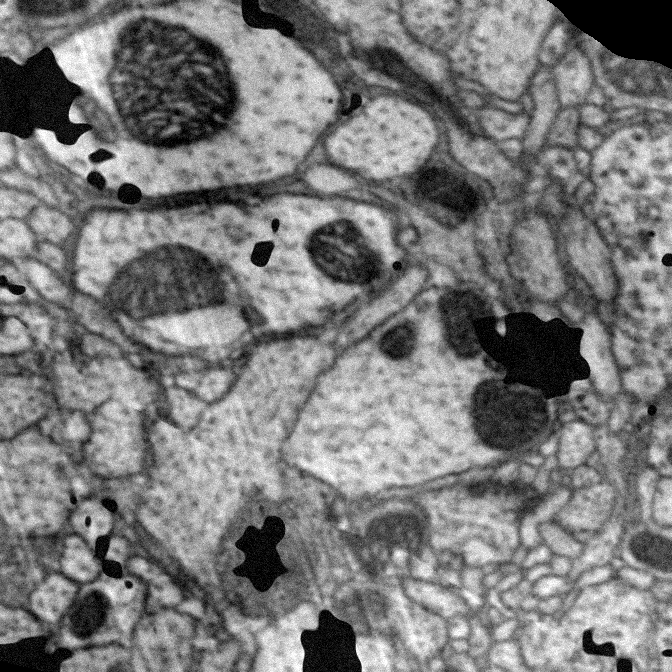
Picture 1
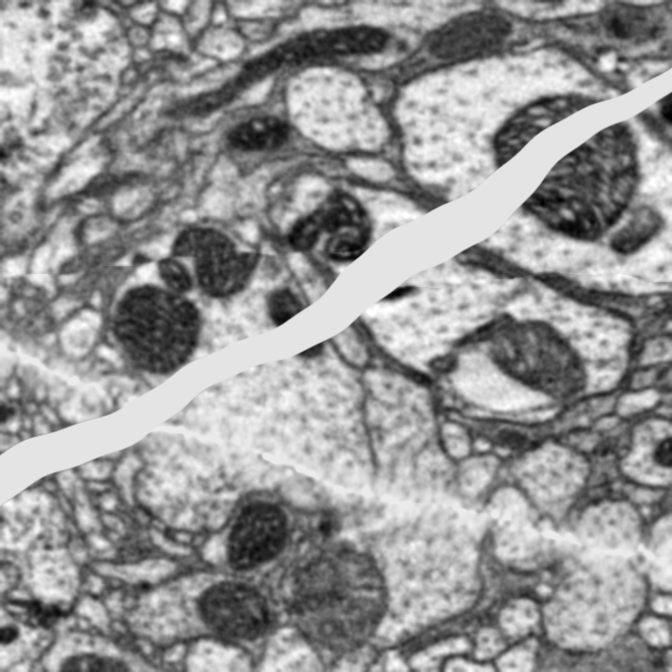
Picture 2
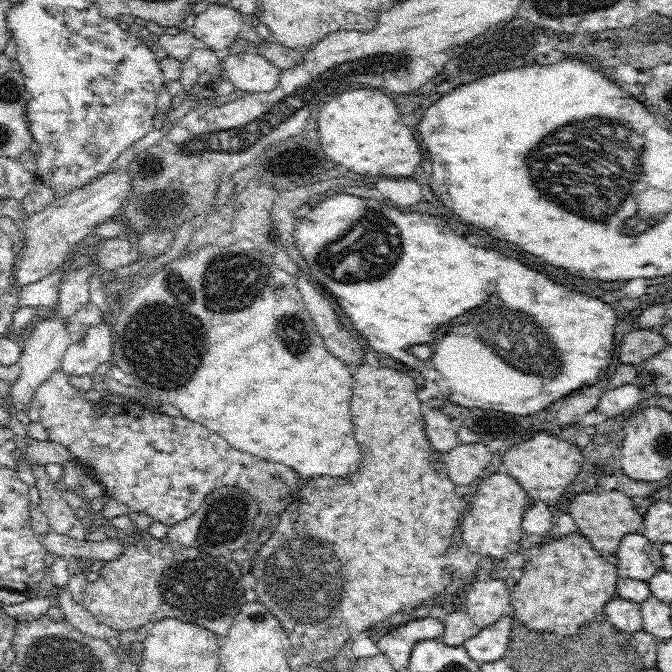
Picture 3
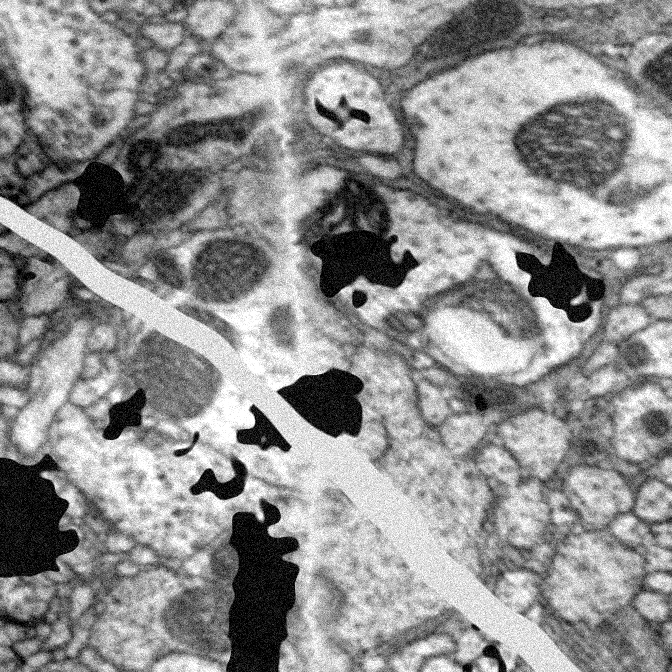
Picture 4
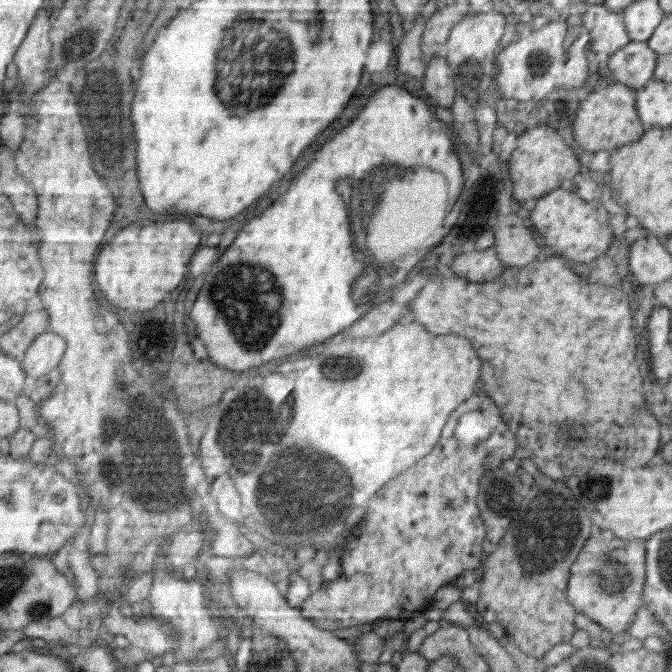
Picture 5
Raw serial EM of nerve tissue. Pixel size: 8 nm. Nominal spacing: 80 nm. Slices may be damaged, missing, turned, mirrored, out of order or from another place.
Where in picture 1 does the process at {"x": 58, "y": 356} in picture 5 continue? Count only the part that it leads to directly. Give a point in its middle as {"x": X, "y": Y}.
{"x": 495, "y": 124}

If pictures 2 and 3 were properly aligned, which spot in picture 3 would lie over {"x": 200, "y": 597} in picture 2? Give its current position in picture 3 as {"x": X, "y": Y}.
{"x": 164, "y": 572}

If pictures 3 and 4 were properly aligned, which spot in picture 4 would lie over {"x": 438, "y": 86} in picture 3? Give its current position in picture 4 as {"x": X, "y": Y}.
{"x": 423, "y": 65}

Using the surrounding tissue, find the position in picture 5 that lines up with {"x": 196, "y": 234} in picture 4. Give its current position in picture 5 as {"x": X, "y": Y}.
{"x": 203, "y": 447}

